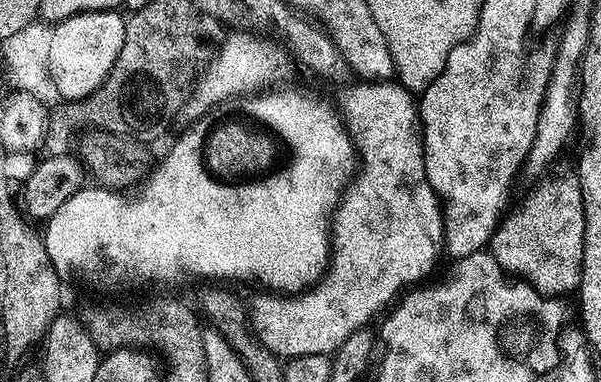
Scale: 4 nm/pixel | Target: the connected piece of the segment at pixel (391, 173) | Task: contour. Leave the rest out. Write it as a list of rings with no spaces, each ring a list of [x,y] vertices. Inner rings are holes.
[[[360,80],[357,86],[348,86],[340,94],[338,110],[343,117],[344,125],[348,133],[352,136],[354,149],[358,155],[358,169],[355,171],[355,174],[357,173],[356,179],[354,179],[354,174],[350,185],[343,191],[342,197],[334,211],[334,217],[330,222],[330,261],[326,267],[326,276],[321,277],[319,281],[311,287],[310,292],[296,292],[291,296],[277,296],[272,292],[263,292],[264,294],[258,295],[252,304],[250,302],[250,326],[255,333],[255,337],[281,360],[306,356],[307,354],[334,355],[346,338],[354,333],[358,327],[365,327],[368,321],[370,321],[388,301],[391,303],[405,288],[427,279],[429,277],[427,274],[432,270],[432,253],[435,252],[436,245],[438,247],[441,245],[444,237],[444,212],[440,200],[436,197],[426,176],[424,156],[422,153],[422,131],[418,121],[417,99],[413,97],[409,91],[405,90],[403,86],[399,84],[393,84],[393,86],[391,86],[392,84],[393,83],[388,80]]]

